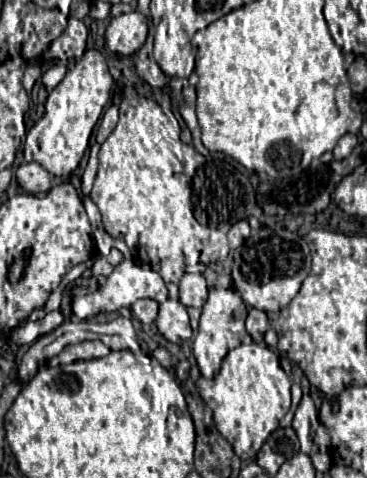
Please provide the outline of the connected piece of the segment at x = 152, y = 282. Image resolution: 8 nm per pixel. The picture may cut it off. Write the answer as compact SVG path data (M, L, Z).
M123 260L119 266L115 266L115 270L107 278L107 282L103 286L99 286L95 292L91 292L87 288L73 290L73 312L79 320L87 320L87 318L91 318L99 312L107 312L107 310L113 312L113 310L119 310L123 306L131 306L133 302L137 302L141 298L151 298L151 300L157 300L157 302L165 302L169 298L167 286L155 270L141 268L133 260Z

